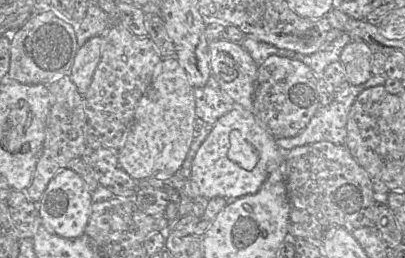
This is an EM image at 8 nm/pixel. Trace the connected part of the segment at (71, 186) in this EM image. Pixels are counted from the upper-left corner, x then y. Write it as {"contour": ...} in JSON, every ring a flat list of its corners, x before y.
{"contour":[[71,169,60,170,49,182,37,202,42,224,52,233,67,239,75,239,85,233,92,211,92,192,81,175]]}

